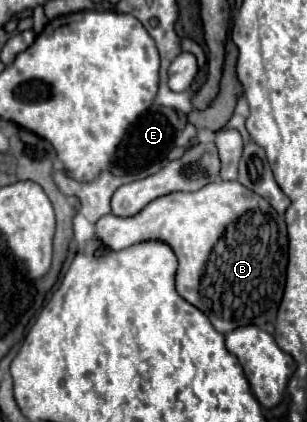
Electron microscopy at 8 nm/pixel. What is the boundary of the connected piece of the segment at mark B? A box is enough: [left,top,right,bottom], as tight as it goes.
[96,182,286,334]

